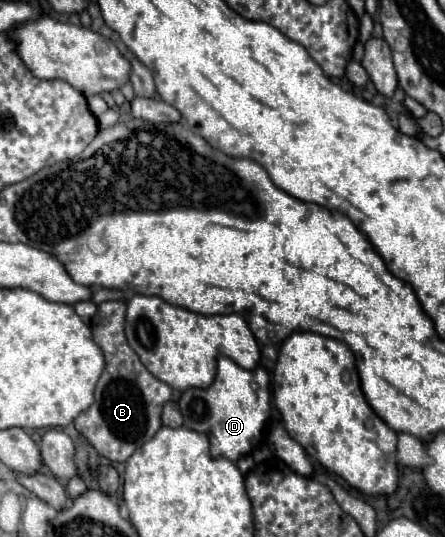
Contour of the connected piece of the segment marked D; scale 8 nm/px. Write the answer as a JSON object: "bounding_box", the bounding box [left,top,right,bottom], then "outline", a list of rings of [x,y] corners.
{"bounding_box":[178,356,270,462],"outline":[[[220,356],[218,358],[218,374],[216,374],[212,386],[206,390],[186,390],[182,394],[182,398],[178,400],[178,406],[184,416],[184,426],[194,432],[202,432],[210,438],[212,458],[228,458],[232,462],[238,462],[242,456],[248,456],[262,440],[264,424],[270,416],[270,378],[262,366],[254,368],[254,370],[244,370],[230,358]]]}

